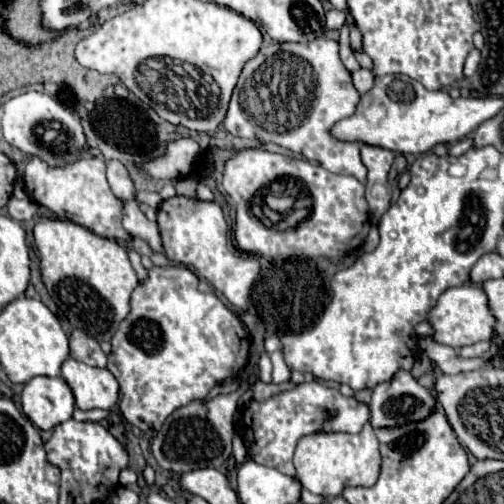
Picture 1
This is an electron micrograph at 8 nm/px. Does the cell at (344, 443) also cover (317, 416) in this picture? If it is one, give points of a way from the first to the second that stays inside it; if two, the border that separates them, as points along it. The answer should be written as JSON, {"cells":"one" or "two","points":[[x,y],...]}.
{"cells":"two","points":[[296,476],[293,457],[298,442],[303,437],[322,432],[357,434],[363,430],[367,423],[370,423]]}

